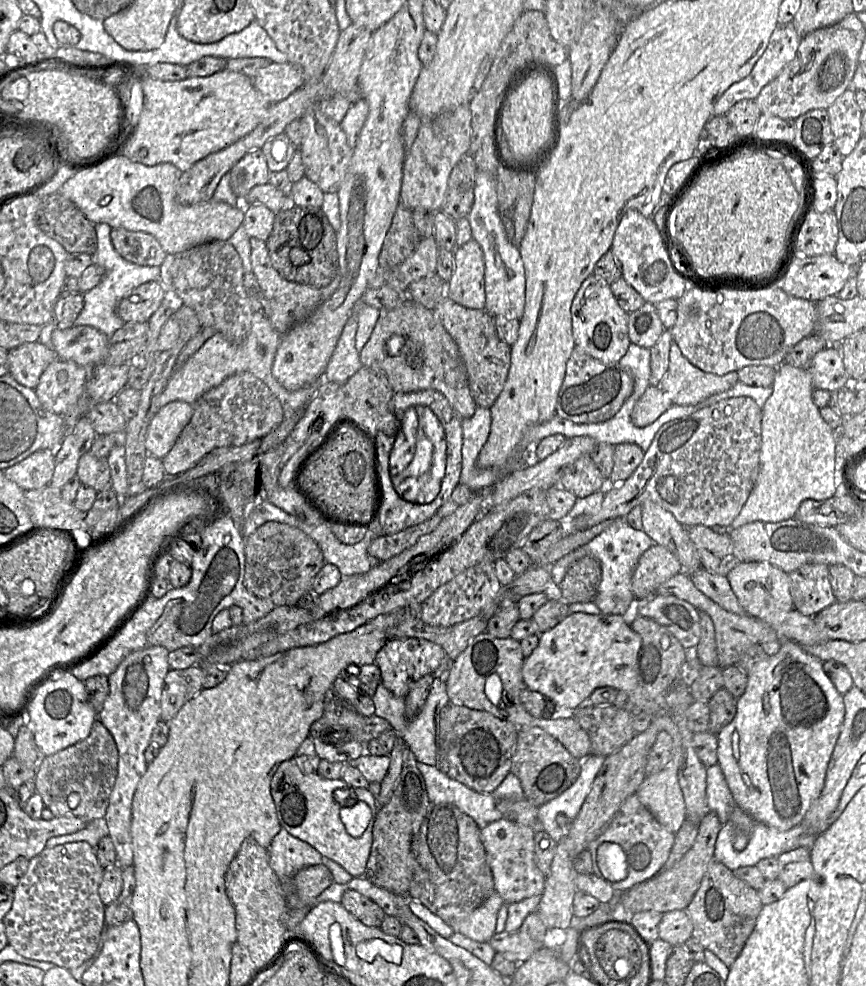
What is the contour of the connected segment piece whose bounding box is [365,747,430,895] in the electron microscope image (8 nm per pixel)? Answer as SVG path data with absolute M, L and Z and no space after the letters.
M411 749L403 753L402 772L389 802L378 809L373 825L373 843L368 858L366 874L376 886L396 895L408 895L414 876L413 842L419 835L430 800L425 780L417 768L417 759Z

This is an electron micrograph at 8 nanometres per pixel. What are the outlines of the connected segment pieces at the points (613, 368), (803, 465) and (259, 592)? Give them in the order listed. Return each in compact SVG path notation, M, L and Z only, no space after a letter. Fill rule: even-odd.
M575 346L558 393L556 415L576 423L602 422L618 412L632 391L633 378L618 362L603 363Z
M782 363L776 368L772 388L772 395L762 407L759 473L730 529L755 521L792 519L804 500L821 501L835 494L837 432L823 420L813 402L814 387L808 369Z
M269 521L252 534L243 536L245 553L244 586L253 595L271 600L277 606L296 606L300 597L312 590L316 574L325 564L318 544L290 525Z

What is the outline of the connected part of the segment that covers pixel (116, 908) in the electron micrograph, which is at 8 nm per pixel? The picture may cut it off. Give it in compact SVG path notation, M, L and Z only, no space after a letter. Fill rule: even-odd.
M124 867L122 871L123 888L118 898L105 906L105 925L113 927L133 919L132 899L135 889L134 867Z

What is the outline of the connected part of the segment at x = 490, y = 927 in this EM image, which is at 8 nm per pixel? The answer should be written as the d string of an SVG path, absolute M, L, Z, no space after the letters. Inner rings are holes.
M494 891L479 907L467 916L447 922L454 932L461 933L479 942L488 942L496 933L496 918L504 904L501 896Z

